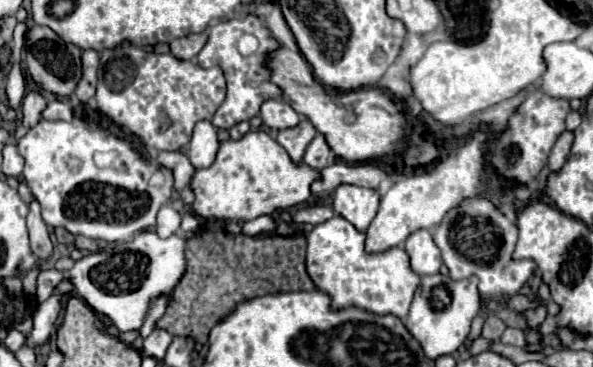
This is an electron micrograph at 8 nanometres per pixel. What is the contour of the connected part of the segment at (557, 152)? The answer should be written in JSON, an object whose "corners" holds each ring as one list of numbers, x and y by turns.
{"corners":[[570,130,562,132,562,136,556,140,552,154,550,154,550,160,548,160,550,170,560,170,560,166,566,162,566,156,570,152,572,142,574,142,574,132,570,132]]}

